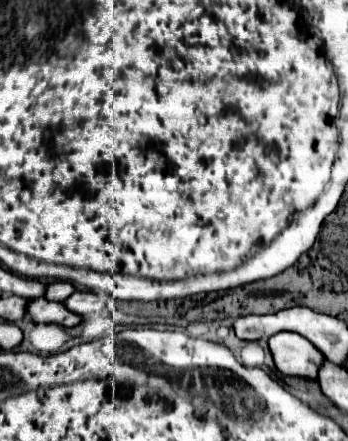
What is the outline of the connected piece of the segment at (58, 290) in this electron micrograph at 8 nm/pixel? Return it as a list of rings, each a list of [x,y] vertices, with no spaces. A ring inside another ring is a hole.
[[[54,281],[54,283],[46,285],[44,297],[50,299],[50,301],[64,301],[64,299],[68,299],[74,291],[76,291],[76,287],[74,287],[72,283],[68,283],[68,281]]]

